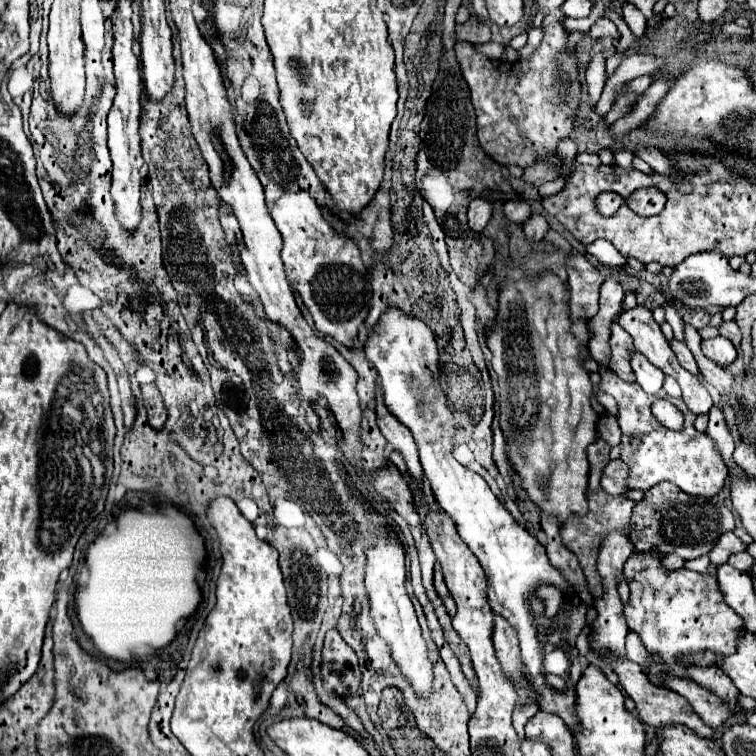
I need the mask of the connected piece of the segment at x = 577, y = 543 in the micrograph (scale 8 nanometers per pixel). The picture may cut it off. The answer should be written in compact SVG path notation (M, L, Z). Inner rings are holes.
M600 438L594 444L588 446L588 462L590 462L590 482L588 482L588 504L590 504L590 512L586 516L570 516L570 520L564 524L562 528L562 540L564 546L576 554L584 576L588 580L588 588L592 592L592 596L600 596L602 590L602 582L600 582L600 574L596 570L596 558L598 558L598 546L600 542L606 538L608 532L612 530L624 530L626 534L630 532L630 516L632 516L632 508L634 502L626 496L612 496L608 492L602 490L600 486L600 478L602 478L602 468L610 462L610 446Z

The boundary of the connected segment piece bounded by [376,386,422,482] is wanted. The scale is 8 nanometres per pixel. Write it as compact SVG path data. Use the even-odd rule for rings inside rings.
M376 386L376 402L378 402L378 406L376 406L378 428L382 430L386 442L388 442L394 450L398 450L398 452L404 456L410 476L420 482L420 478L422 478L422 466L420 466L418 448L416 448L416 444L414 444L414 438L410 436L410 430L408 430L404 424L400 424L400 422L388 412L388 408L384 406L382 392L380 392L378 386Z

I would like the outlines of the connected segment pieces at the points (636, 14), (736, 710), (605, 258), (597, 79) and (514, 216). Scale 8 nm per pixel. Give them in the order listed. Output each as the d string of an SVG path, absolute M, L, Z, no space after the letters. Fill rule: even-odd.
M630 2L622 4L622 18L636 38L640 38L646 32L646 18L634 4L630 4Z
M634 552L624 564L624 580L630 588L630 600L624 606L628 628L640 636L648 654L660 658L664 674L694 680L700 688L718 696L730 708L732 716L744 714L746 710L738 704L740 692L722 668L678 666L678 658L688 652L710 650L718 656L726 656L734 654L738 648L738 638L744 632L744 620L724 602L718 578L714 576L718 566L710 564L706 574L686 568L666 570L662 566L662 558L664 556L660 552Z
M596 240L594 244L590 244L586 248L586 252L594 258L598 258L604 266L610 266L610 268L624 268L626 266L626 258L606 240Z
M600 52L592 58L586 72L586 88L590 94L590 102L598 102L602 88L606 84L606 56Z
M524 198L508 200L508 202L504 204L504 216L506 216L510 222L524 224L524 222L530 218L530 204L528 204L528 200L524 200Z

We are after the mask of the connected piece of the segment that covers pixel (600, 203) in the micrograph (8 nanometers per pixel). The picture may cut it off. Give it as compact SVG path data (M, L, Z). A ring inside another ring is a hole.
M602 192L602 194L596 196L594 202L596 202L596 208L602 216L612 216L624 204L622 196L618 196L614 192Z

